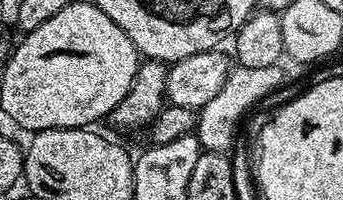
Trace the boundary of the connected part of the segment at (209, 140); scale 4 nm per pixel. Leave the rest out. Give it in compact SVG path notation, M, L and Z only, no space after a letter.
M280 64L271 67L243 67L237 65L230 68L227 83L219 87L215 99L207 103L196 114L195 136L201 143L202 150L211 153L230 152L229 148L233 145L233 140L237 137L237 124L241 121L241 116L248 111L252 105L257 105L268 93L273 93L285 81L285 73L281 70Z

